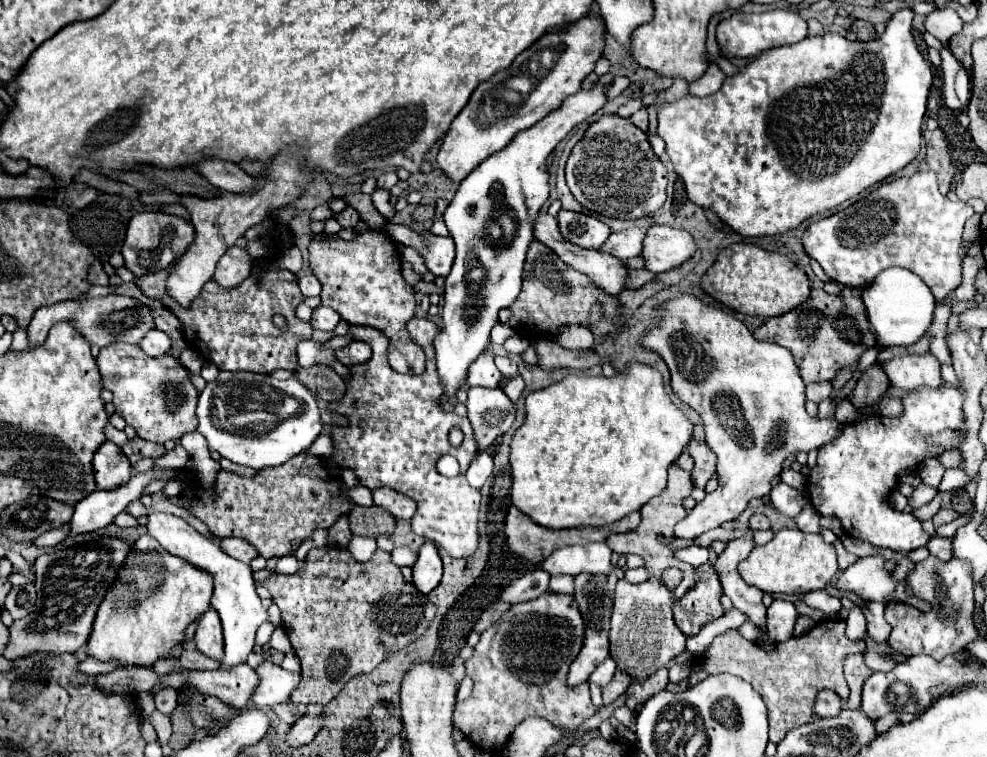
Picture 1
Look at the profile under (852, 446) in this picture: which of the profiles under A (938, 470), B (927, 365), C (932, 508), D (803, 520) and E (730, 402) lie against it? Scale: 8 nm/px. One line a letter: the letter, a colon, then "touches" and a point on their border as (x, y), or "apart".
A: touches (927, 459)
B: touches (924, 386)
C: touches (916, 517)
D: touches (815, 509)
E: touches (831, 440)

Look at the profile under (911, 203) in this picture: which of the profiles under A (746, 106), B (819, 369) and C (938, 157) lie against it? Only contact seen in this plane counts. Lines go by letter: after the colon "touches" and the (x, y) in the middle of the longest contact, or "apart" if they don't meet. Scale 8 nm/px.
A: touches (888, 178)
B: touches (851, 286)
C: touches (937, 180)

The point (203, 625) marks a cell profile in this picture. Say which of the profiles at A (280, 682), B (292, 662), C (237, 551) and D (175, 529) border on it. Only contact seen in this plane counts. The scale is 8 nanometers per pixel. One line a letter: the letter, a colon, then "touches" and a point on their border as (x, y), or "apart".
A: apart
B: apart
C: apart
D: touches (221, 630)

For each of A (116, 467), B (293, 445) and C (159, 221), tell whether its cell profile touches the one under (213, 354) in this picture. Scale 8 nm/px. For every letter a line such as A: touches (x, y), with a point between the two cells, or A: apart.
A: apart
B: touches (245, 370)
C: touches (156, 271)

